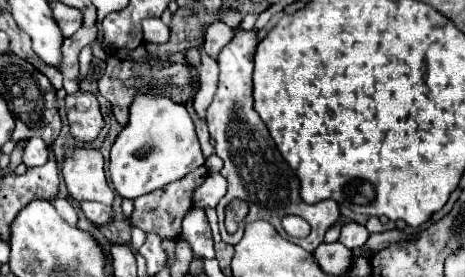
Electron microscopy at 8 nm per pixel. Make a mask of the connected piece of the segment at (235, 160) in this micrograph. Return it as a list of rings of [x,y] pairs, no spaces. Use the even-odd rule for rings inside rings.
[[[242,27],[234,29],[234,37],[218,53],[220,81],[218,81],[214,101],[206,111],[210,135],[216,139],[216,155],[224,161],[224,167],[222,167],[220,173],[228,181],[228,193],[222,197],[222,201],[216,207],[222,241],[236,245],[242,239],[242,227],[244,225],[240,225],[238,231],[232,233],[232,235],[224,229],[224,207],[232,199],[238,197],[238,199],[244,199],[250,205],[250,213],[244,219],[244,223],[252,223],[256,219],[266,219],[278,231],[282,231],[280,219],[284,215],[292,213],[292,215],[300,215],[302,219],[306,219],[312,227],[310,235],[304,237],[304,239],[288,235],[288,239],[312,253],[324,241],[326,229],[332,227],[338,221],[338,217],[340,217],[338,203],[334,199],[332,201],[326,199],[326,201],[318,201],[314,205],[308,205],[300,199],[298,177],[288,167],[288,163],[280,157],[266,125],[262,123],[262,119],[258,117],[258,113],[252,107],[252,69],[254,69],[256,47],[258,47],[258,33],[254,29],[248,29],[248,31],[242,29]]]

